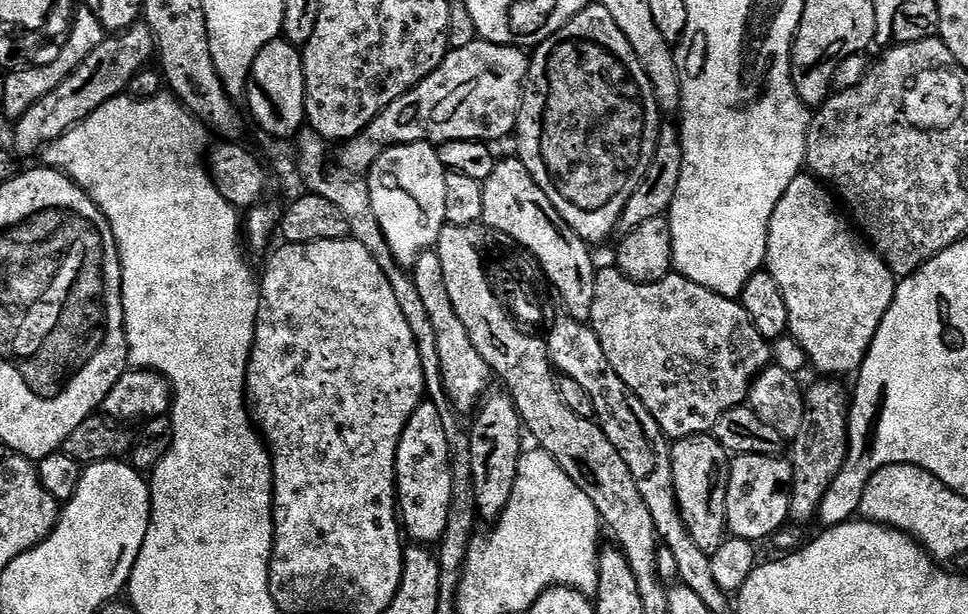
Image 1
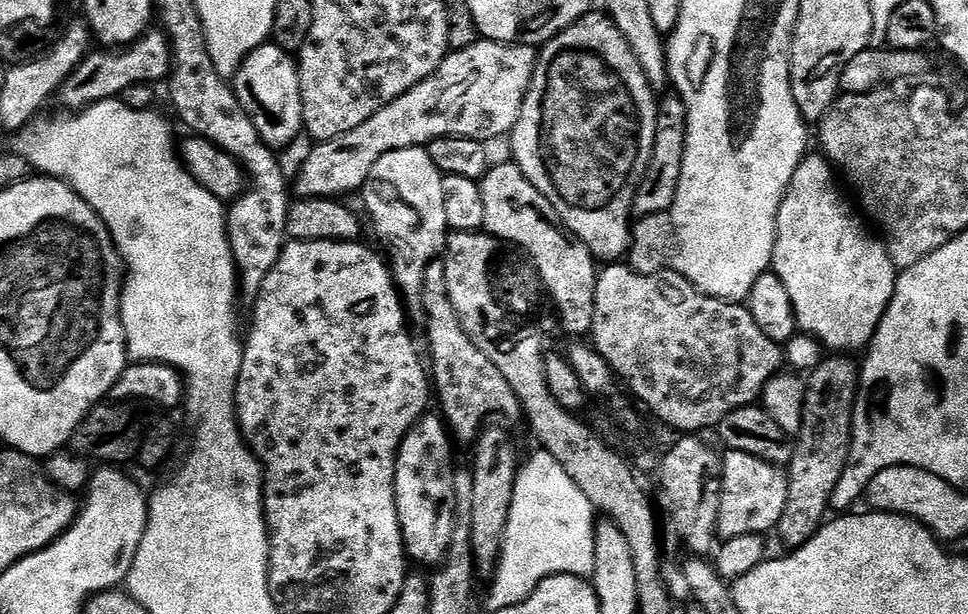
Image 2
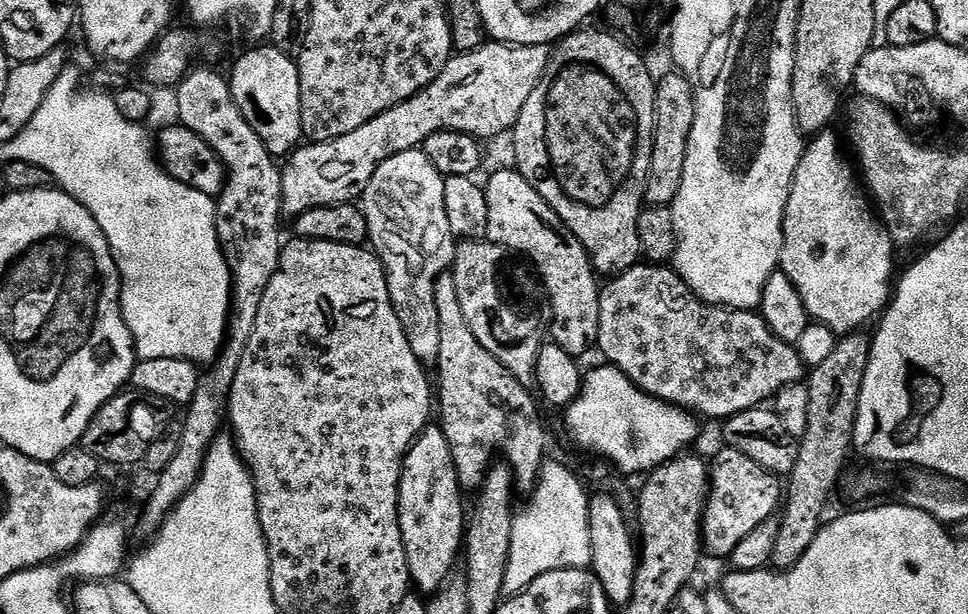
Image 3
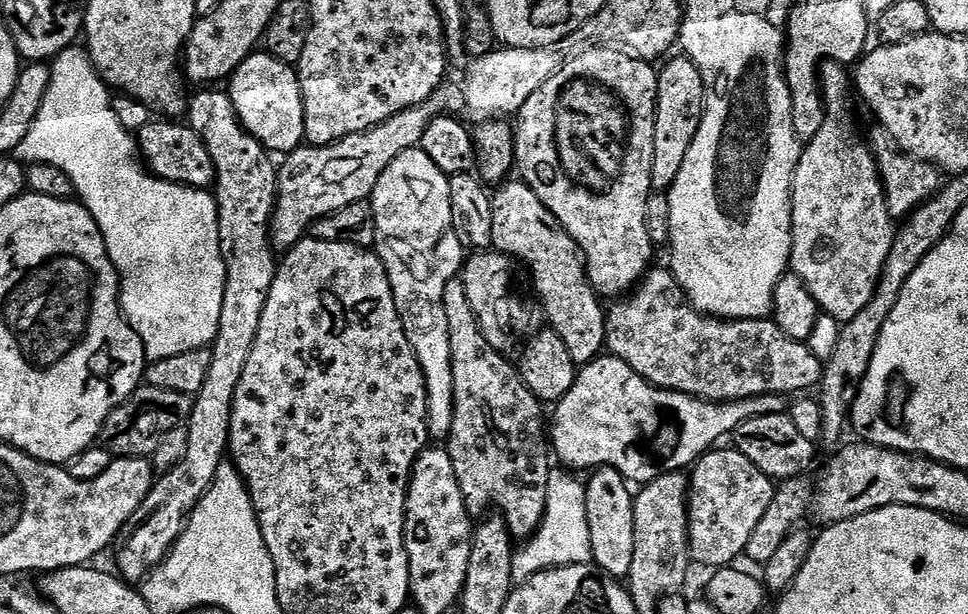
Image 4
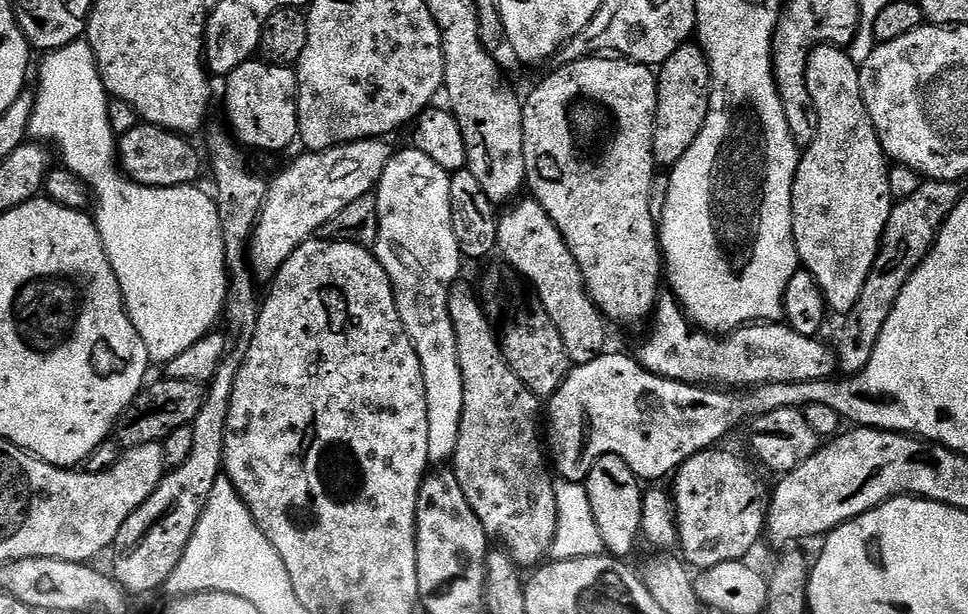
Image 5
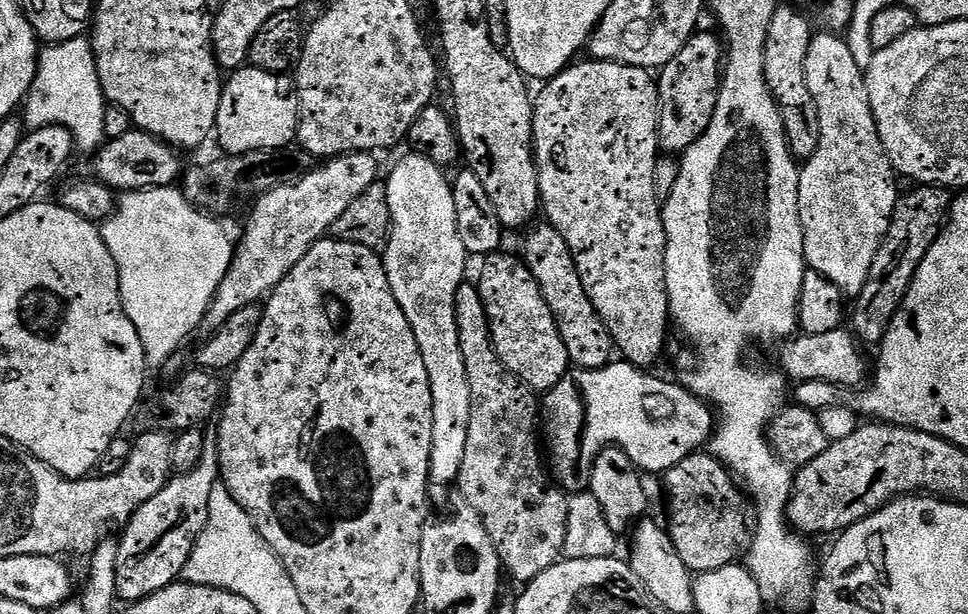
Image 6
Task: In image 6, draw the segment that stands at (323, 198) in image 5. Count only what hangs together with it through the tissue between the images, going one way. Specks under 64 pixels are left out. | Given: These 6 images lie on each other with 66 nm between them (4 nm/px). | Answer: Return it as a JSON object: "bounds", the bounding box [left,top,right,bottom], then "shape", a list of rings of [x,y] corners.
{"bounds":[202,152,377,333],"shape":[[[348,152],[344,156],[331,157],[327,162],[321,163],[324,164],[321,168],[313,167],[292,183],[279,184],[277,188],[271,188],[253,203],[256,205],[248,216],[248,225],[245,226],[240,240],[238,236],[238,243],[232,253],[230,270],[226,270],[226,278],[222,278],[212,299],[212,305],[204,316],[202,328],[203,331],[206,330],[205,333],[217,332],[228,321],[230,314],[238,314],[238,310],[251,304],[260,304],[278,287],[282,278],[286,278],[286,274],[290,274],[290,270],[294,270],[298,262],[302,262],[306,250],[310,250],[310,246],[314,246],[331,233],[334,222],[342,218],[346,206],[350,206],[350,202],[354,202],[358,194],[362,194],[369,186],[377,183],[376,158],[375,155],[366,152]]]}

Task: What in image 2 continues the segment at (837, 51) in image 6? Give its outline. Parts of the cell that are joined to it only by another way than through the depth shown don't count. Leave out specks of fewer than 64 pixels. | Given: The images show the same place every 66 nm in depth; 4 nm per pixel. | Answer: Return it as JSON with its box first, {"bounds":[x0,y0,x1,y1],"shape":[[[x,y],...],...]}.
{"bounds":[771,155,898,354],"shape":[[[805,155],[800,161],[780,203],[776,215],[776,245],[771,271],[782,278],[790,293],[790,302],[794,302],[796,326],[801,333],[812,336],[829,353],[856,354],[859,348],[867,349],[872,343],[872,337],[876,335],[876,327],[894,298],[898,269],[890,258],[883,239],[876,234],[871,236],[867,228],[869,225],[862,219],[861,213],[854,204],[852,209],[851,202],[844,200],[832,165],[823,155],[812,155]]]}

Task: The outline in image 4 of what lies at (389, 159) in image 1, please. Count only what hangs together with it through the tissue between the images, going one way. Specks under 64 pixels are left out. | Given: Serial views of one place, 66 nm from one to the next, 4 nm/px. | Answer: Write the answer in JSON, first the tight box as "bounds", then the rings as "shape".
{"bounds":[370,146,466,441],"shape":[[[417,146],[398,154],[386,166],[378,186],[370,197],[372,213],[376,219],[374,251],[384,264],[394,294],[394,306],[402,322],[402,330],[420,363],[428,395],[428,434],[433,441],[447,441],[454,422],[454,372],[450,366],[450,326],[446,323],[444,295],[451,280],[461,275],[466,263],[466,250],[452,229],[450,218],[450,177],[438,170],[430,158]]]}

